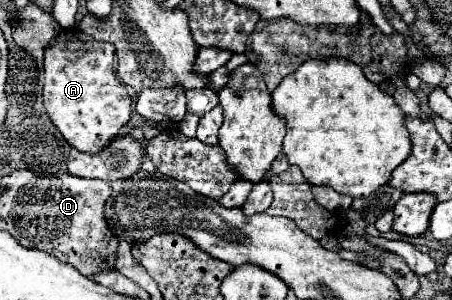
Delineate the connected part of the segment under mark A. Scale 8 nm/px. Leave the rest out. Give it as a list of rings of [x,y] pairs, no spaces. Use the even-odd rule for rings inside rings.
[[[78,30],[60,32],[56,42],[46,48],[44,108],[66,142],[84,154],[100,154],[108,148],[132,114],[132,100],[114,74],[114,54],[112,44],[96,42]]]

